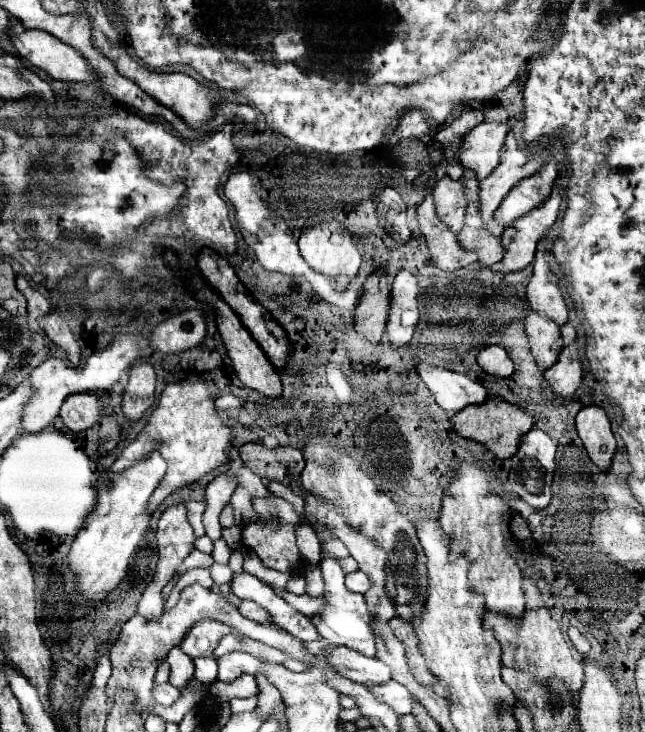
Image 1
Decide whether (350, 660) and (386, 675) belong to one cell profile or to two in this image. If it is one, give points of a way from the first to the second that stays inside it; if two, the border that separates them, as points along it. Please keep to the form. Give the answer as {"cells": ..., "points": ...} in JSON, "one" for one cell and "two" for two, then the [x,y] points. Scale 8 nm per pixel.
{"cells":"one","points":[[368,664]]}

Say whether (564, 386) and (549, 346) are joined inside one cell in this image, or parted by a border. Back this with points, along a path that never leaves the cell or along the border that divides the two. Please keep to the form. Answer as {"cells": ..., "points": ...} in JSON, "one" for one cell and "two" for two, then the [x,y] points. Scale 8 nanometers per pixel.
{"cells":"two","points":[[543,371],[547,370],[548,368],[551,368],[552,364],[556,363],[557,357],[560,355],[560,352],[562,351],[562,348],[565,345]]}

